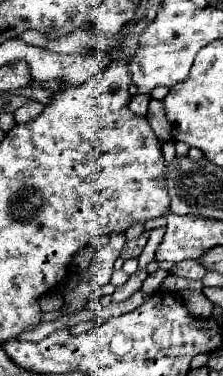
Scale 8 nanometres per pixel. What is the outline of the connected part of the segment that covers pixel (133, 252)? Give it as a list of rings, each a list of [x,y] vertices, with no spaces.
[[[145,230],[137,240],[133,240],[133,242],[125,242],[125,246],[123,246],[123,252],[121,252],[121,258],[139,258],[139,254],[143,252],[143,248],[145,248],[145,244],[147,244],[147,238],[149,238],[149,232]]]

